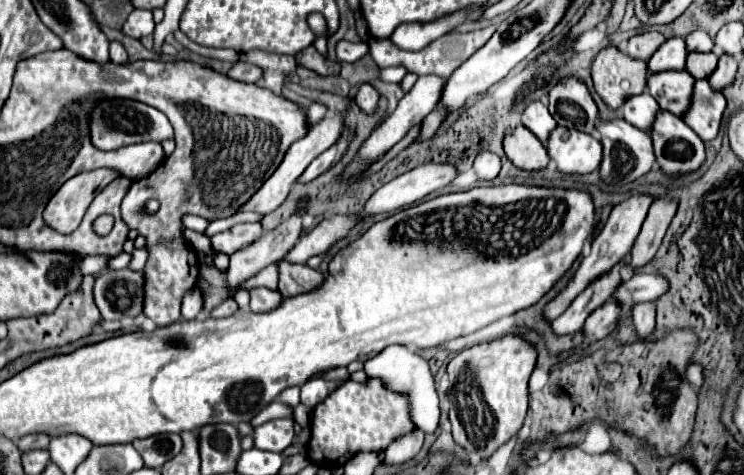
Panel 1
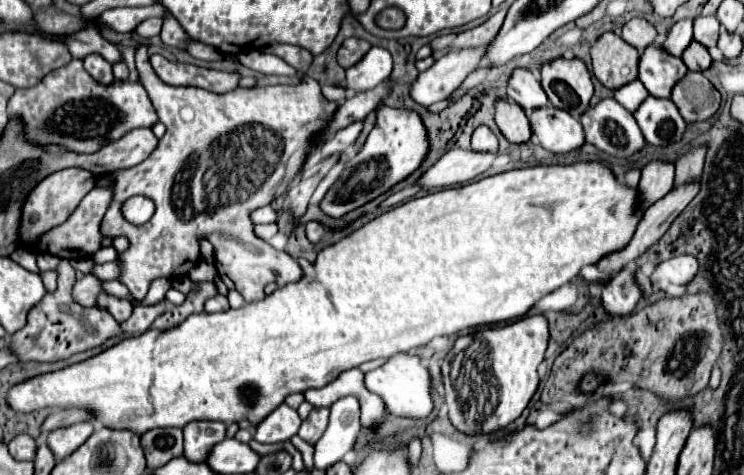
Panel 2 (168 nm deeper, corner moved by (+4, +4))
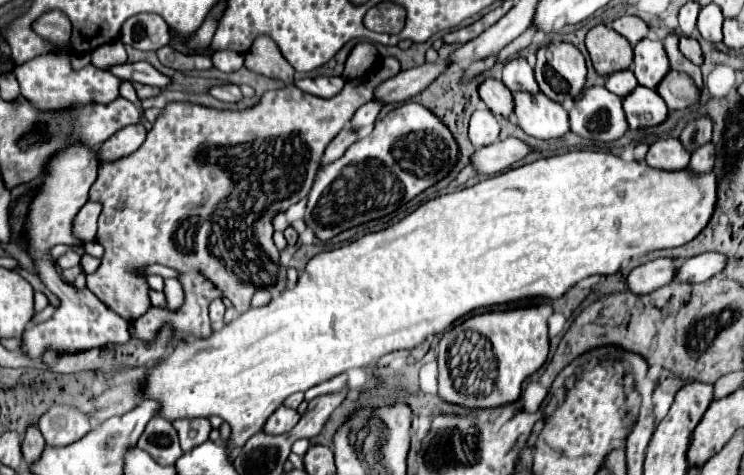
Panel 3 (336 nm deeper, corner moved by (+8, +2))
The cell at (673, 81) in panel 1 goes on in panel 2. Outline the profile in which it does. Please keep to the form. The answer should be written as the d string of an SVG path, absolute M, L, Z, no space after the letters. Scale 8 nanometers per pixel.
M659 45L645 49L639 61L639 81L645 89L659 99L669 99L671 89L681 77L685 77L687 67L681 59L665 53Z

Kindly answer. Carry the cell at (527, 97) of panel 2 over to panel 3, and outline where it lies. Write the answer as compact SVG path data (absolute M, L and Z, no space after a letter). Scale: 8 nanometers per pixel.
M513 57L503 65L503 83L509 87L511 93L517 91L539 93L537 81L533 77L533 69L523 57Z

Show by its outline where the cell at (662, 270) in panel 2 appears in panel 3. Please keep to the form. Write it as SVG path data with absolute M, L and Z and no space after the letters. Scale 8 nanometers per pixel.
M703 253L703 255L683 261L677 271L677 279L687 281L687 283L701 283L721 273L725 269L725 263L727 263L727 255Z

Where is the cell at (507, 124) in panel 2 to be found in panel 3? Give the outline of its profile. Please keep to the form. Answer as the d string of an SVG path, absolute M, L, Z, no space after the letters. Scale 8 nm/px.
M489 77L483 83L479 83L479 97L497 115L509 117L513 113L513 95L499 79Z

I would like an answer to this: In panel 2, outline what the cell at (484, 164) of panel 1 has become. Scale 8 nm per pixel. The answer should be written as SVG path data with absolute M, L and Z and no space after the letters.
M481 125L475 129L471 137L471 149L479 153L495 153L497 151L497 137L491 133L489 127Z

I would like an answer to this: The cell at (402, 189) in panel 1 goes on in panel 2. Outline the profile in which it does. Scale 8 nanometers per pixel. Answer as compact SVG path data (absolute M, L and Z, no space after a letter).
M471 149L447 151L433 167L423 171L415 185L425 189L441 189L457 183L469 183L479 173L487 171L497 153L475 153Z

